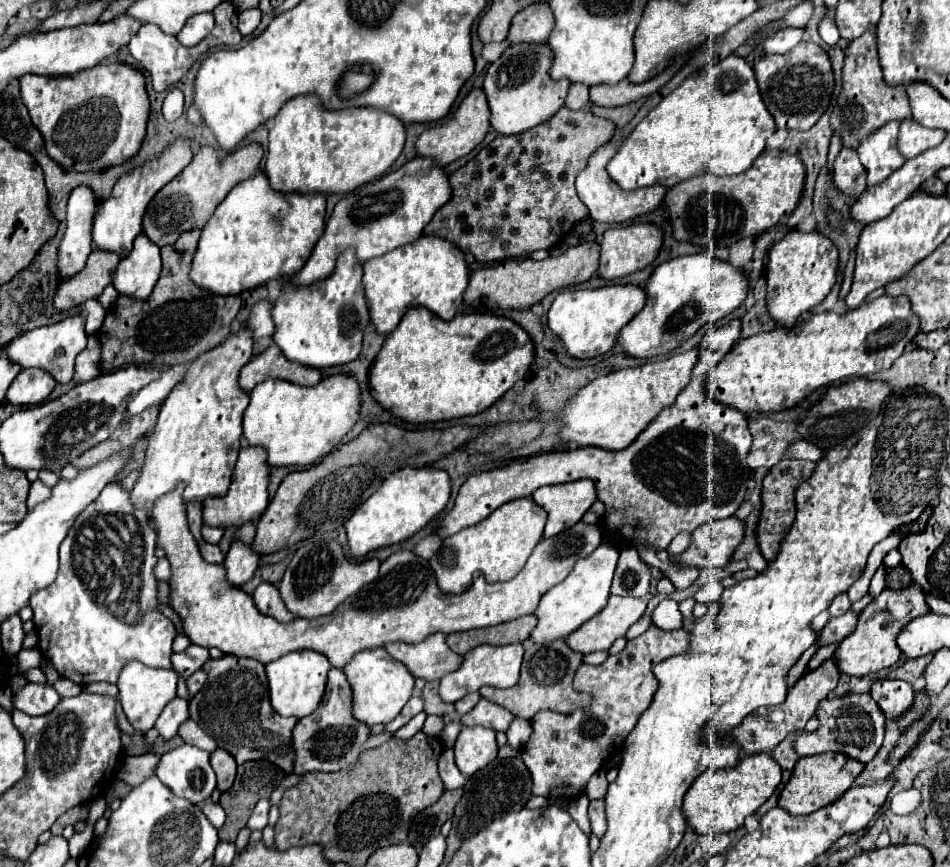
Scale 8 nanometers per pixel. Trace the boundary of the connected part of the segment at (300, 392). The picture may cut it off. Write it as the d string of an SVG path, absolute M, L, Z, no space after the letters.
M331 376L321 380L315 388L299 388L297 384L287 384L285 380L263 380L251 392L251 402L243 416L243 438L249 446L259 446L267 452L269 466L313 466L323 456L333 452L341 438L353 428L359 416L359 384L349 376Z

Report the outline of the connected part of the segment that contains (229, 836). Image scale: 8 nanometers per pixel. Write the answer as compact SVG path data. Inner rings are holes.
M253 760L253 762L245 762L237 768L237 778L235 778L235 784L229 792L221 794L221 806L225 808L227 812L227 822L223 824L223 828L219 830L219 838L223 842L235 842L237 834L241 828L245 828L247 824L247 816L251 816L255 804L261 800L261 798L269 798L271 792L275 788L279 788L285 780L285 772L281 768L277 768L275 764L267 762L267 760Z

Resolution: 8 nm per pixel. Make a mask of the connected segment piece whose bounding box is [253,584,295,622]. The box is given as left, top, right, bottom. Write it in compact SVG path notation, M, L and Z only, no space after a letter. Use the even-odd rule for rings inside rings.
M261 584L253 592L253 600L255 600L255 606L259 608L261 614L271 616L277 622L289 622L295 618L295 616L291 616L291 612L287 612L287 608L279 596L279 590L273 584Z

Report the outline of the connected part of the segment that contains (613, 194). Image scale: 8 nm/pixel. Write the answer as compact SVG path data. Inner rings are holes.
M605 144L603 148L599 148L587 168L577 176L577 194L581 198L581 202L589 208L589 218L593 222L607 222L607 224L623 224L623 222L629 222L637 216L643 216L643 214L649 214L653 210L657 210L665 198L665 188L663 186L647 186L647 188L639 188L639 192L623 192L607 174L607 162L615 156L615 150L619 148L619 144Z

